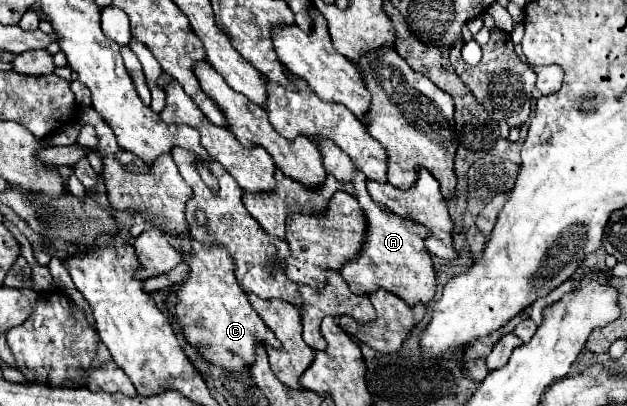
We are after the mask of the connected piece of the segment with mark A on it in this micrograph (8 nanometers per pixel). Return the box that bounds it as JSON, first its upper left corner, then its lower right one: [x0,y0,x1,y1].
[314,138,436,306]

